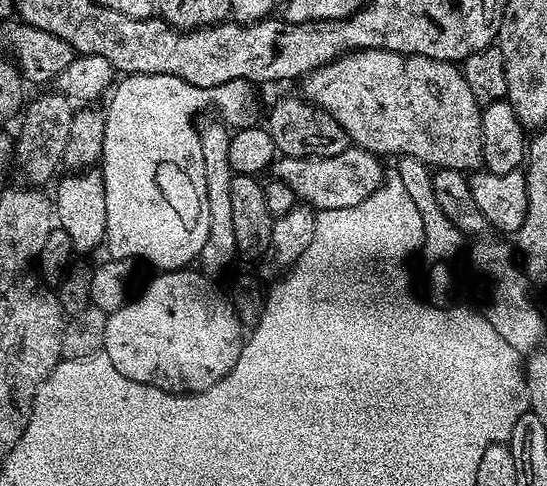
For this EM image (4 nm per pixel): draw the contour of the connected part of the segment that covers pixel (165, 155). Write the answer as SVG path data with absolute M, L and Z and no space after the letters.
M129 75L114 84L111 108L106 108L107 128L101 170L105 181L106 250L110 258L144 259L160 272L177 271L194 264L209 236L209 203L206 200L205 164L200 132L194 119L211 102L223 115L243 111L251 99L252 84L234 79L216 87L189 85L172 75Z

